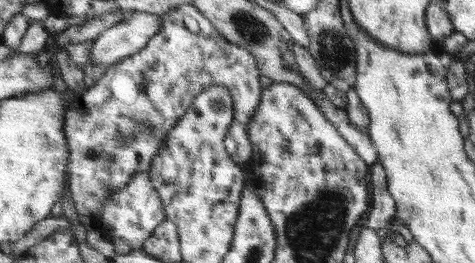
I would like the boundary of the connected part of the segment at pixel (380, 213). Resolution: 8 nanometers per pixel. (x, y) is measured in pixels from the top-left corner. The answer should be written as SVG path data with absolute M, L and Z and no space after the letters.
M378 161L371 166L370 174L371 185L369 188L373 206L367 215L366 227L378 230L388 225L388 221L394 219L396 203L387 187L386 171Z

